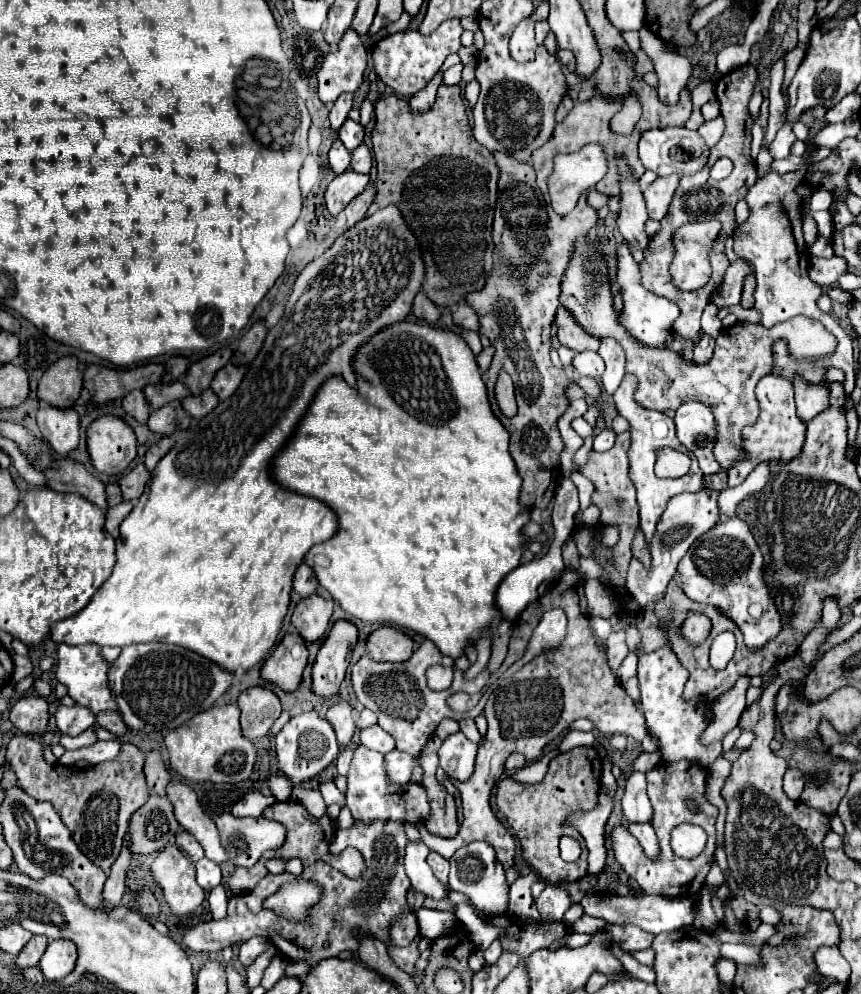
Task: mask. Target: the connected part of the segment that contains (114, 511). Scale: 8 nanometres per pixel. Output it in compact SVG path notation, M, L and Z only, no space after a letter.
M122 502L122 504L118 504L118 506L114 506L114 508L108 510L108 514L106 514L106 530L108 530L114 538L118 538L118 526L122 524L122 520L124 520L130 512L132 512L132 502Z

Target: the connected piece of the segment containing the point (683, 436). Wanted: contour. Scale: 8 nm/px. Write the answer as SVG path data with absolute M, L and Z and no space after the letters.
M686 402L676 410L678 440L698 458L702 472L712 474L718 468L712 448L716 444L716 420L712 410L700 402Z

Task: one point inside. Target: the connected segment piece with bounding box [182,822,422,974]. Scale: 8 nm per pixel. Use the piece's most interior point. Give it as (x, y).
(365, 906)

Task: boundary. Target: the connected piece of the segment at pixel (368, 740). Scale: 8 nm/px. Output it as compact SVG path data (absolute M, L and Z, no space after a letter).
M372 726L372 728L360 730L360 742L366 748L382 752L382 754L388 754L388 752L392 752L396 748L394 738L388 732L384 732L380 726Z

